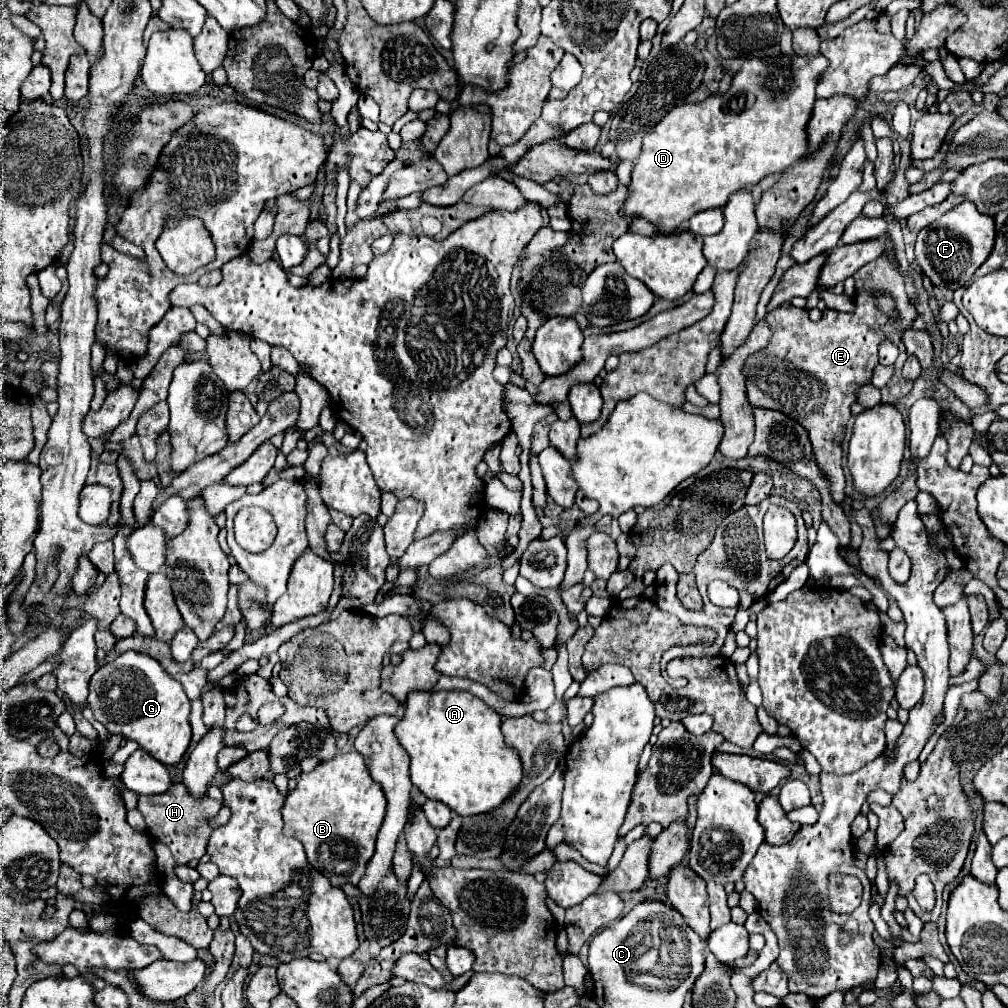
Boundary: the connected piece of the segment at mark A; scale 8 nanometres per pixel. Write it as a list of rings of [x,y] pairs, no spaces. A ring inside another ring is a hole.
[[[439,690],[439,692],[409,692],[405,700],[405,714],[395,726],[395,736],[399,744],[411,758],[411,782],[427,798],[423,812],[429,824],[437,830],[451,822],[451,810],[459,816],[475,816],[499,806],[521,782],[521,760],[513,748],[509,748],[501,734],[501,716],[491,710],[481,698],[463,690]]]

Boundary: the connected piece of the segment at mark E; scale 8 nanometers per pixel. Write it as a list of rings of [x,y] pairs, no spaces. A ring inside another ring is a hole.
[[[885,254],[865,264],[853,278],[855,312],[847,314],[825,308],[823,318],[813,322],[805,308],[779,306],[767,314],[769,326],[773,328],[773,340],[745,364],[749,402],[755,408],[771,408],[793,416],[793,420],[807,428],[817,464],[829,476],[833,498],[839,504],[843,504],[845,498],[841,440],[851,418],[849,406],[855,402],[855,390],[871,382],[873,368],[879,364],[877,346],[881,336],[893,336],[893,340],[899,342],[901,334],[917,318],[915,306],[909,304],[911,300],[905,292],[901,270]],[[879,290],[887,290],[895,300],[893,314],[885,314],[875,306],[875,294]]]

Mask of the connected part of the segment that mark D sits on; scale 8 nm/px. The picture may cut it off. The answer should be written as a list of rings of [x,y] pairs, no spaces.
[[[781,56],[771,60],[747,60],[735,74],[731,88],[725,94],[713,94],[699,104],[683,104],[673,108],[643,140],[641,156],[633,168],[629,196],[619,214],[629,218],[645,218],[657,226],[659,234],[673,234],[693,214],[709,208],[721,208],[729,196],[741,188],[757,184],[763,176],[779,174],[807,154],[805,126],[809,122],[817,76],[829,68],[825,56],[805,60],[805,56]]]

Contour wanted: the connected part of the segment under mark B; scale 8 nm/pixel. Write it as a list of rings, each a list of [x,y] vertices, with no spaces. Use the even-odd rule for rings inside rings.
[[[357,750],[339,754],[299,776],[297,788],[287,794],[281,810],[285,822],[283,832],[305,846],[309,864],[329,878],[333,886],[357,886],[375,852],[385,804],[383,788],[369,776],[363,756]]]

